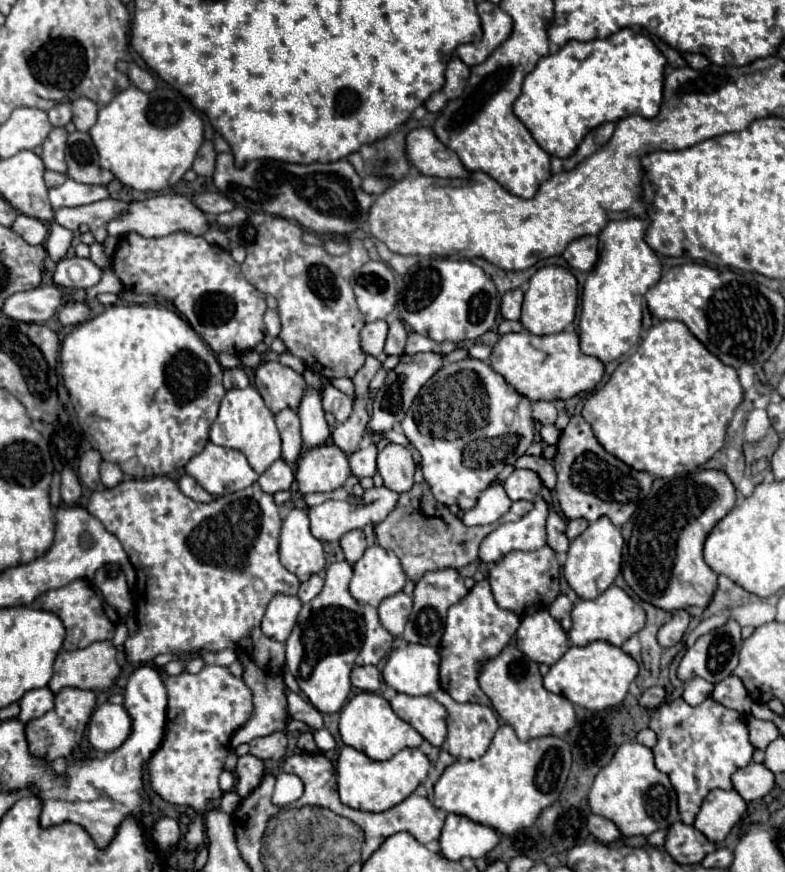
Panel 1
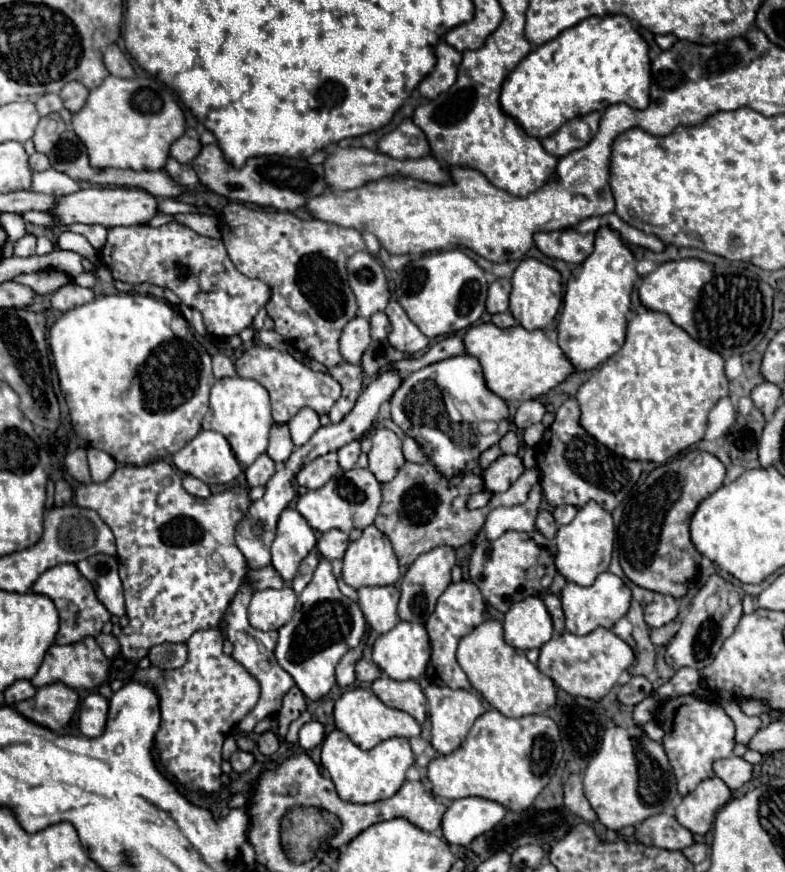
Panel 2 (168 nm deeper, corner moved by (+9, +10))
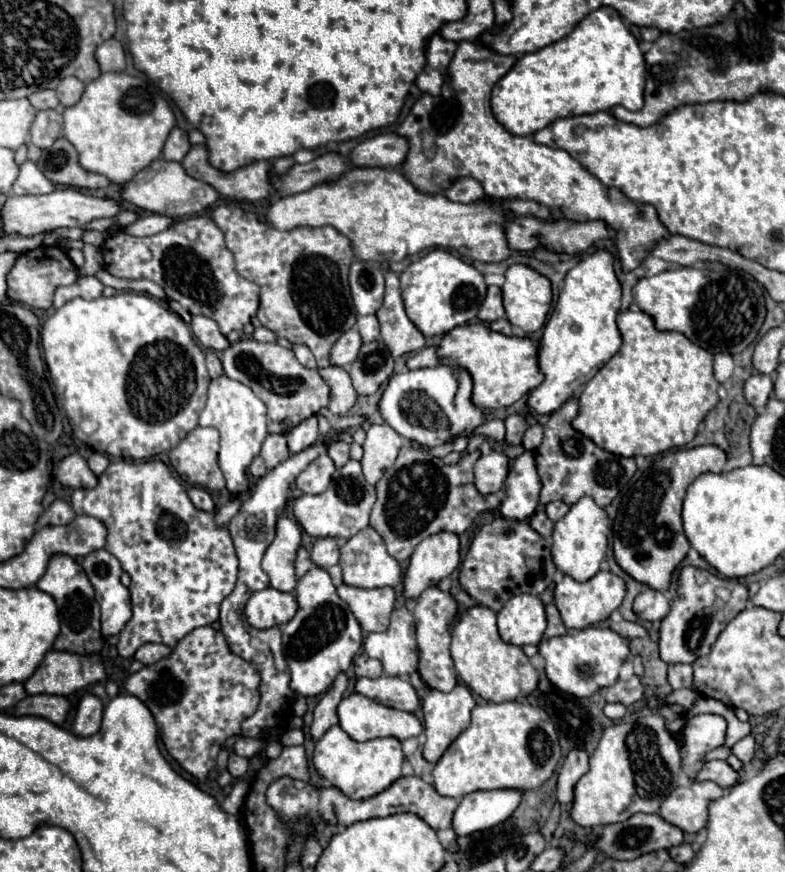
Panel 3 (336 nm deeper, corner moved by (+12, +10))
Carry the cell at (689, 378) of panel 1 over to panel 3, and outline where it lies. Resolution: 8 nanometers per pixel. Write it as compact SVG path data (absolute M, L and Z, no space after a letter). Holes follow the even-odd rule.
M638 308L619 312L617 326L623 344L585 384L573 428L617 456L653 456L691 442L705 414L719 402L713 356L681 332L659 332L653 318Z

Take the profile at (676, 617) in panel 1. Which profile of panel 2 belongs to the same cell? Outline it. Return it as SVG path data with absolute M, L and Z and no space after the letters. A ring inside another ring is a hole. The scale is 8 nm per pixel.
M656 594L656 600L644 608L644 622L650 628L660 628L678 616L678 604L672 596Z

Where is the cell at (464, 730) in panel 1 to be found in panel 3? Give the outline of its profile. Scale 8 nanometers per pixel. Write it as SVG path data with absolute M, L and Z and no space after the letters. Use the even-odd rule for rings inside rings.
M457 684L451 692L439 692L431 690L427 696L423 696L423 714L425 714L425 744L423 744L423 758L431 764L435 764L443 752L449 748L449 744L469 726L471 710L475 706L475 698L471 690L463 684Z

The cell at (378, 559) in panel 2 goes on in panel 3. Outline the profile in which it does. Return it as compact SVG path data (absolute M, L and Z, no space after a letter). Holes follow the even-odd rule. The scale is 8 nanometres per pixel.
M371 526L363 528L361 532L357 532L355 536L351 536L345 542L345 546L341 548L339 566L343 568L343 582L349 586L357 586L357 588L391 586L391 588L395 588L401 582L399 562L393 556L389 556L383 538Z

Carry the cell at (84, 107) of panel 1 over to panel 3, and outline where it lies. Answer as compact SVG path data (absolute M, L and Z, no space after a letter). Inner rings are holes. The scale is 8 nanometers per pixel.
M67 76L67 78L61 80L61 84L57 86L57 98L59 98L59 102L61 102L63 106L73 106L73 104L77 104L77 100L81 98L83 90L85 90L85 84L83 84L79 78Z

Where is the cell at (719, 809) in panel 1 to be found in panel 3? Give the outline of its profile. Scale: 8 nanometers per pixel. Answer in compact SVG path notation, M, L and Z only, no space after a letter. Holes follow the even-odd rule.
M691 782L689 786L675 788L663 800L663 804L659 808L659 816L665 822L681 828L683 832L693 834L693 832L699 832L703 826L707 826L707 808L709 808L709 802L713 802L713 800L717 800L721 796L723 796L723 788L717 786L717 784L713 784L713 782Z

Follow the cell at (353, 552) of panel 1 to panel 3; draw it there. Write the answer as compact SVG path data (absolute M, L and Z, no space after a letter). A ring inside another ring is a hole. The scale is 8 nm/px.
M319 538L315 540L313 544L313 550L311 550L311 560L315 566L319 568L331 568L339 562L339 548L335 544L333 538Z

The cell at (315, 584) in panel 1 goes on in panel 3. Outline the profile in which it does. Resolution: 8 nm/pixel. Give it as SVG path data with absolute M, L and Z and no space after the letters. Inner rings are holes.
M301 546L299 550L297 550L297 560L295 560L295 570L297 570L297 576L301 578L309 568L313 568L313 562L311 562L311 558L309 558L309 552Z

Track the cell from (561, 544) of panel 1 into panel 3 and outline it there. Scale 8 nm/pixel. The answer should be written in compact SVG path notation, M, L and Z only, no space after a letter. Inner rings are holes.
M543 510L535 512L531 518L529 518L529 524L545 538L551 538L551 532L553 532L553 522L547 518L547 514Z

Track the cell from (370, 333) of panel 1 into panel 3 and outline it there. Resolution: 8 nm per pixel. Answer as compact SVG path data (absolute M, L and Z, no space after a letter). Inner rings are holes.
M351 328L349 332L345 332L337 342L335 346L331 348L331 354L329 354L329 360L331 360L331 366L341 366L341 368L347 368L355 358L357 358L357 352L361 348L361 336L355 328Z

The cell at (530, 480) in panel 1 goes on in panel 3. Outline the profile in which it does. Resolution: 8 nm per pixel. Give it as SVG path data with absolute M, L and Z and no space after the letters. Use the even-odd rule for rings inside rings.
M491 450L487 456L481 456L475 462L473 474L475 474L475 488L485 496L491 492L501 490L505 478L509 472L509 458L499 452L499 450Z

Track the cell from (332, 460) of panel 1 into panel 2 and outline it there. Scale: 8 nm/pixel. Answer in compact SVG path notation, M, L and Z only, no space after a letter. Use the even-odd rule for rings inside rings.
M328 452L324 456L318 456L316 460L304 464L304 468L296 474L296 482L300 486L306 486L308 490L316 490L316 488L324 486L338 472L340 472L338 456L336 456L336 452Z

